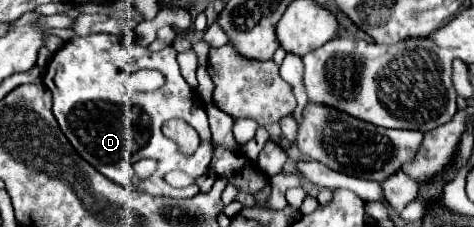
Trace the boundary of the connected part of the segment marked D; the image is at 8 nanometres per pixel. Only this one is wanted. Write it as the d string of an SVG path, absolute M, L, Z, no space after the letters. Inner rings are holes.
M87 35L71 39L53 55L43 75L43 83L53 93L53 115L75 151L107 179L129 189L139 189L141 181L135 177L133 165L139 159L151 157L157 159L159 167L155 175L145 181L147 193L177 199L195 197L199 193L199 187L195 183L177 189L165 183L163 177L169 171L183 171L193 179L205 173L211 161L211 131L205 107L197 93L181 77L179 65L175 61L177 51L173 47L165 47L157 53L141 47L139 53L141 55L137 59L133 49L125 47L117 35ZM137 69L159 69L165 75L167 85L155 93L125 91L123 73L131 73ZM173 117L187 121L199 133L201 145L195 153L183 155L179 151L179 145L161 133L163 123Z

